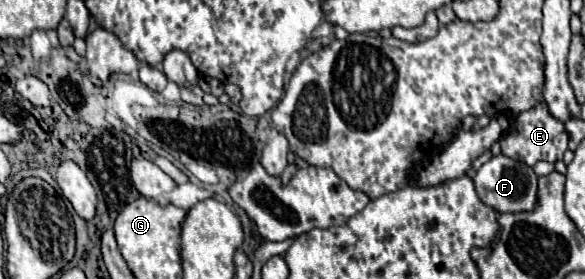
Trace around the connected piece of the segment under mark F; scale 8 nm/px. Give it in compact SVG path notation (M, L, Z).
M504 154L492 156L486 164L482 164L480 170L472 176L476 192L480 200L494 208L496 212L520 212L520 210L532 210L536 206L536 190L538 190L538 176L534 170L514 158L508 158Z

